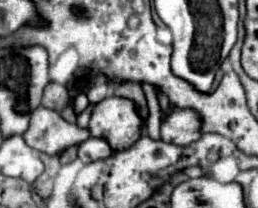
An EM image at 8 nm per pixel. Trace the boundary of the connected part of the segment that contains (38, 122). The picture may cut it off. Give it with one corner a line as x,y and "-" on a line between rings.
38,108
32,114
30,128
26,130
26,144
38,152
58,156
70,146
76,146
90,138
88,130
66,122
56,110

